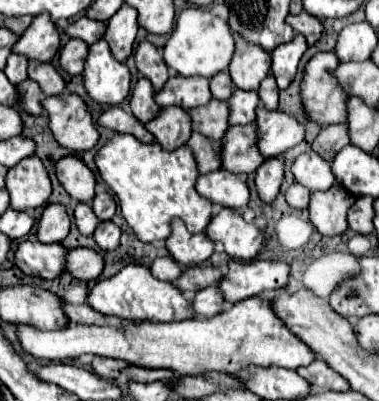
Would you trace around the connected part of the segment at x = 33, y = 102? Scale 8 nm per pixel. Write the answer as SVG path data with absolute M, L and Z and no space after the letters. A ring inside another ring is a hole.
M24 80L18 84L18 92L20 92L20 102L22 108L34 116L42 114L42 90L34 80Z

